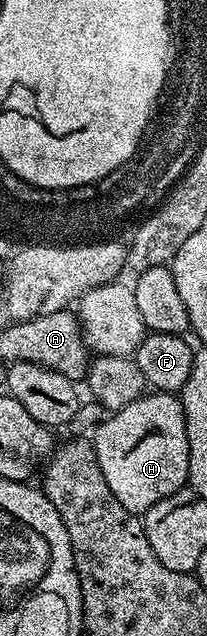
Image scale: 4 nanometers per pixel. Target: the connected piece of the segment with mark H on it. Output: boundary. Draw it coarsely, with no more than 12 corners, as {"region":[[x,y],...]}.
{"region":[[150,391],[92,444],[112,495],[145,514],[190,480],[181,400]]}

